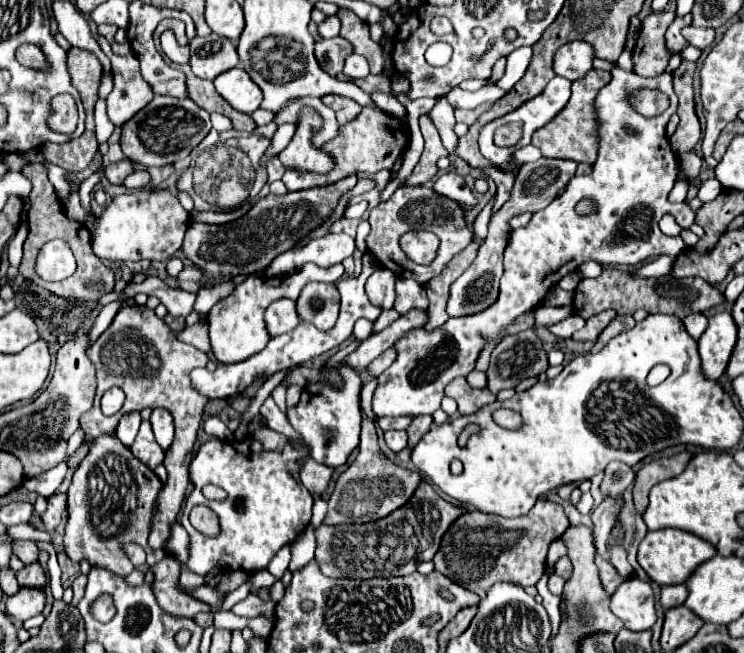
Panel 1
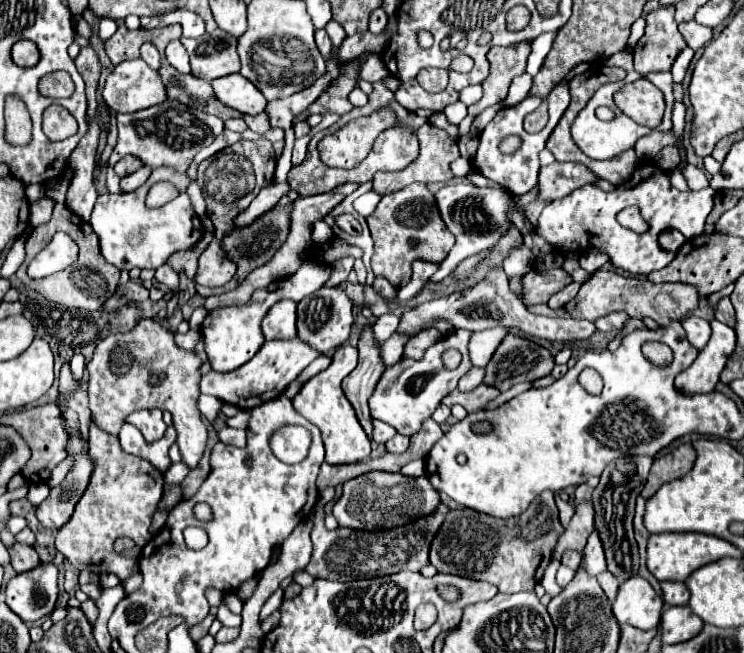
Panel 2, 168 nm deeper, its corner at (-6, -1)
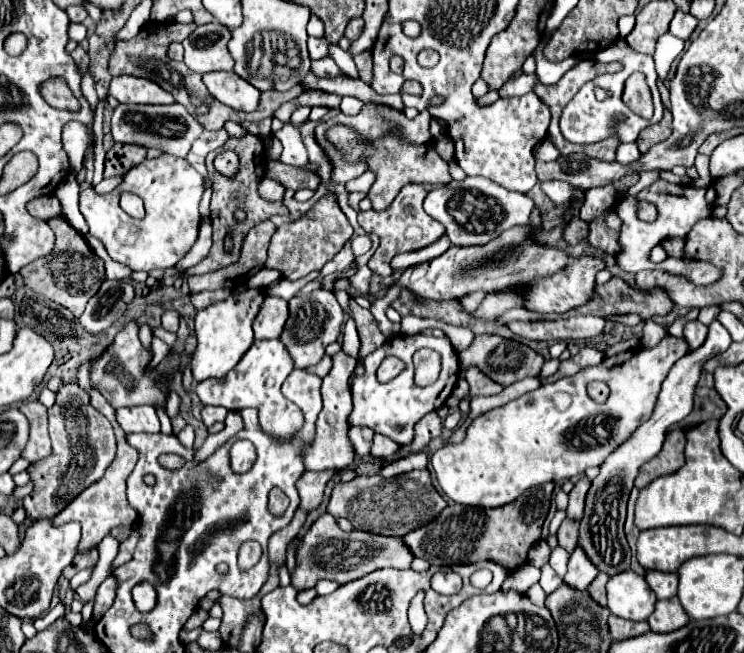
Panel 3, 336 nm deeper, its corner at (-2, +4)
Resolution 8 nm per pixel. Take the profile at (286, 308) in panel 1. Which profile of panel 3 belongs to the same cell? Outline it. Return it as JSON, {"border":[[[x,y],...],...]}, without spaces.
{"border":[[[266,297],[254,319],[254,339],[278,339],[288,319],[288,301]]]}

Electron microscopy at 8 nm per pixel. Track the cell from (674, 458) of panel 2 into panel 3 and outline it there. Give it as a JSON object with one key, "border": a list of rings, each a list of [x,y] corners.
{"border":[[[670,431],[670,433],[666,433],[666,441],[664,441],[662,451],[654,459],[650,459],[646,465],[642,465],[634,485],[638,489],[644,489],[656,477],[670,475],[676,469],[680,469],[684,465],[684,445],[686,445],[684,431]]]}

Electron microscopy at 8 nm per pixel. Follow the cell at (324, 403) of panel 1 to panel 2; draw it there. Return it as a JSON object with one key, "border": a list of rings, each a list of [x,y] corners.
{"border":[[[340,346],[336,350],[328,370],[312,376],[302,386],[302,390],[296,394],[296,398],[292,400],[294,408],[322,430],[328,464],[354,464],[354,462],[360,462],[370,456],[370,438],[362,430],[362,426],[354,414],[354,408],[346,400],[342,386],[340,386],[342,380],[356,368],[356,362],[358,362],[356,348],[354,346]]]}

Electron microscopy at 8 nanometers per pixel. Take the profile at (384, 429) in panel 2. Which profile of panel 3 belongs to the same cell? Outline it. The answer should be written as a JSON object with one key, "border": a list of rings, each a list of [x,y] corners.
{"border":[[[360,425],[350,427],[350,441],[352,441],[358,457],[366,457],[370,453],[374,435],[376,435],[376,431],[370,429],[370,427],[360,427]]]}

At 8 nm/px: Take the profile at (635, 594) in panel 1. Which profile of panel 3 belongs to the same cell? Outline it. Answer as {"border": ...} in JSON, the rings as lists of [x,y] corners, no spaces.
{"border":[[[632,569],[610,577],[608,585],[608,609],[622,619],[646,621],[654,611],[656,597],[644,577]]]}

